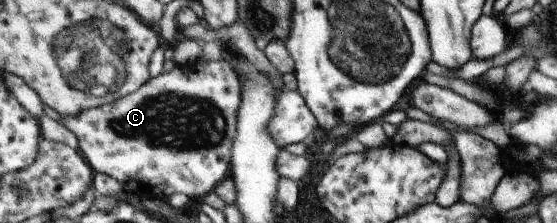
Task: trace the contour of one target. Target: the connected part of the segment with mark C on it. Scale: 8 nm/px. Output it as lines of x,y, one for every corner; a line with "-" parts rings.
224,56
218,61
198,59
195,63
176,64
172,70
148,80
137,92
78,115
61,117
61,123
76,134
80,151
95,173
117,179
125,193
140,196
143,189
160,191
165,199
174,193
184,193
198,203
232,171
241,105
242,81

